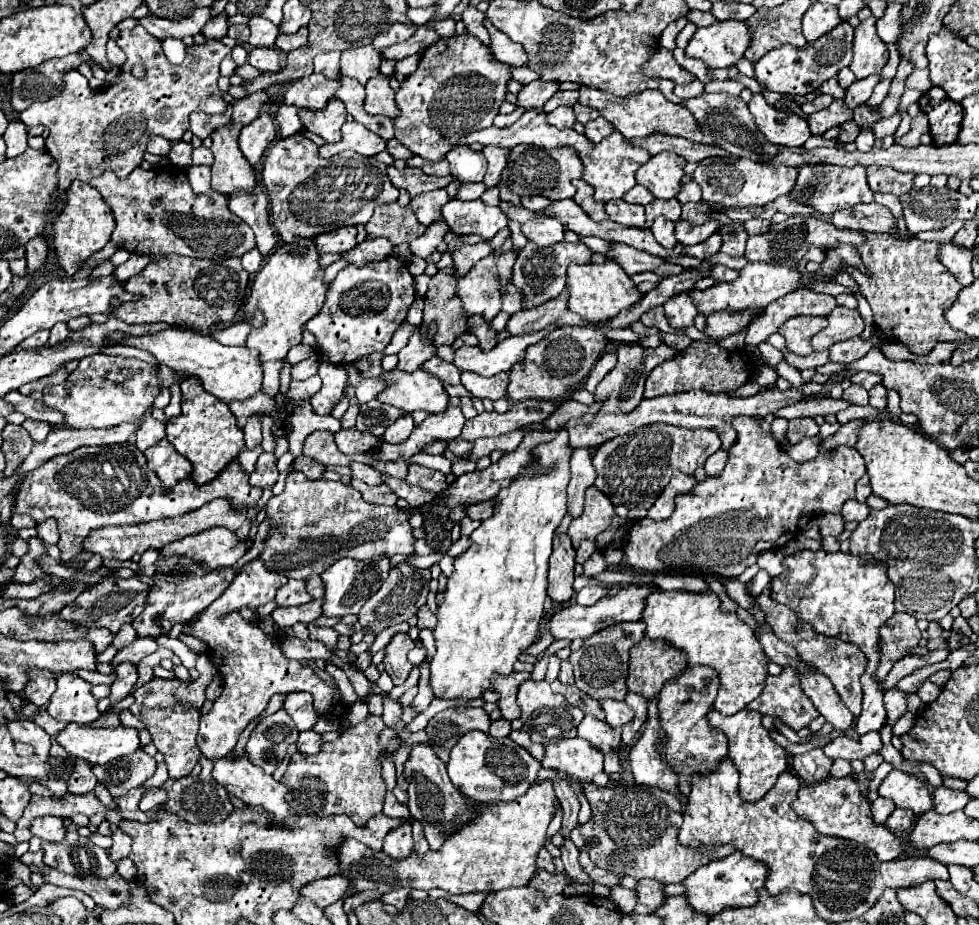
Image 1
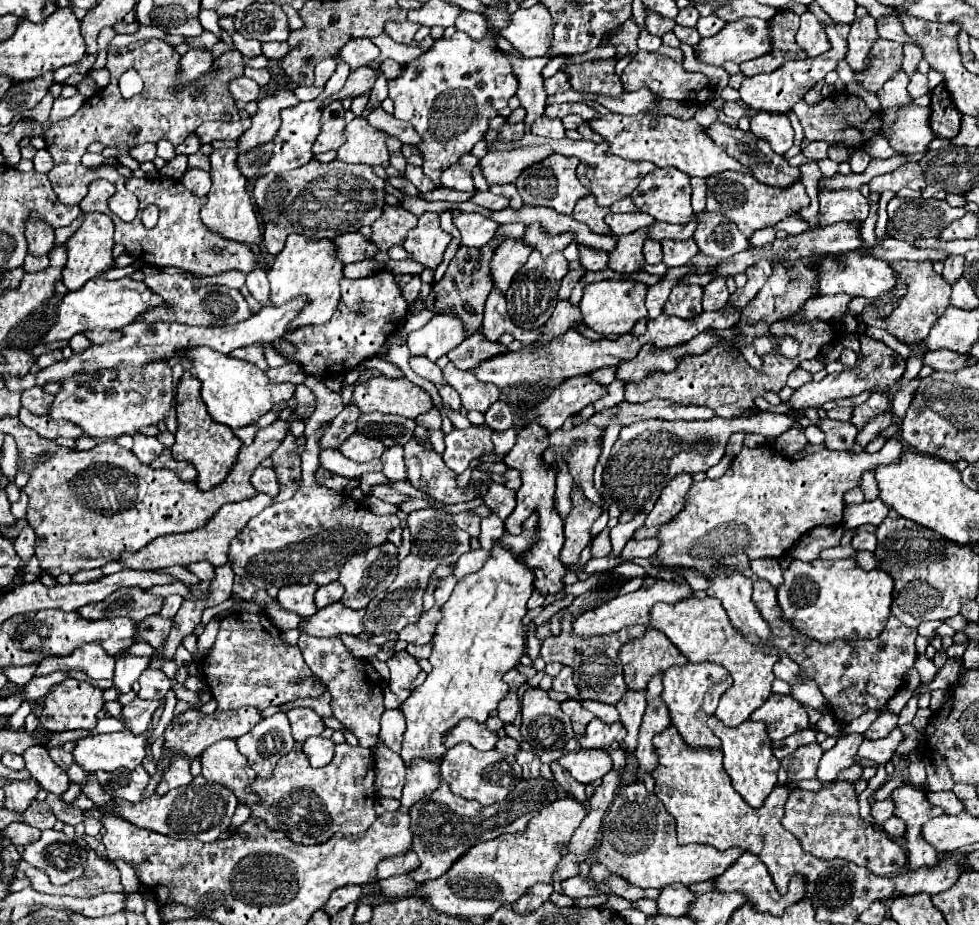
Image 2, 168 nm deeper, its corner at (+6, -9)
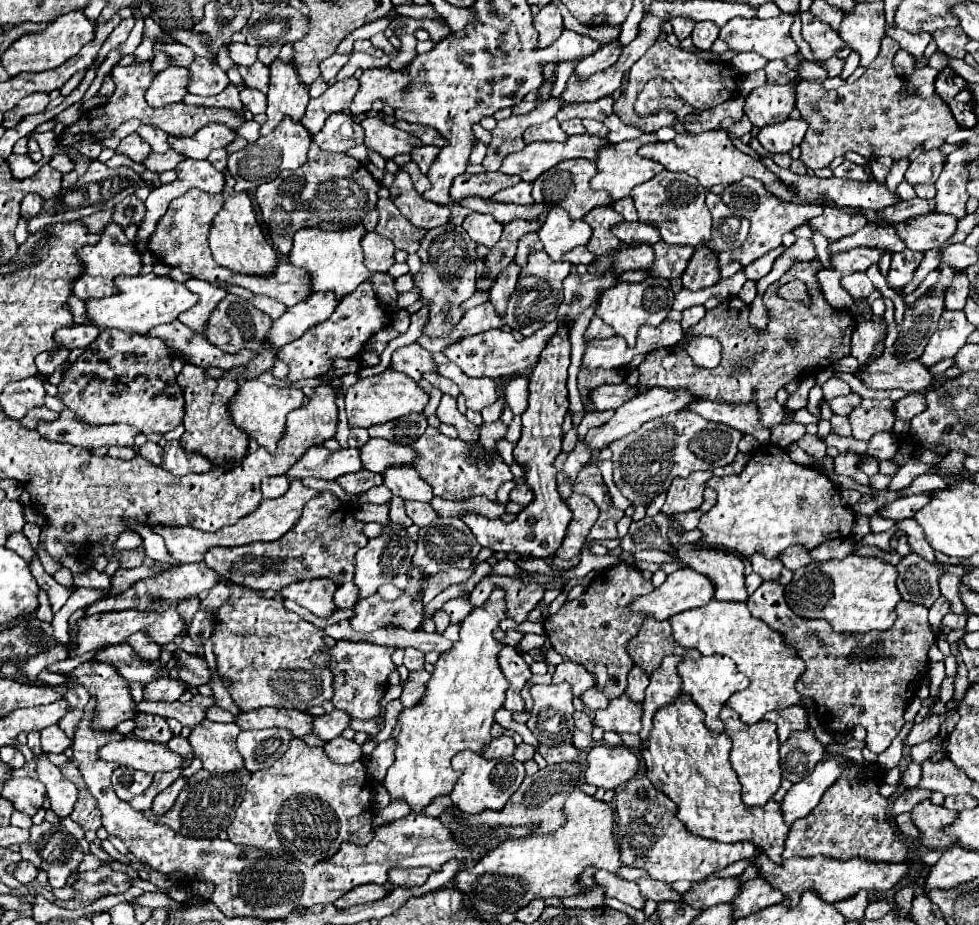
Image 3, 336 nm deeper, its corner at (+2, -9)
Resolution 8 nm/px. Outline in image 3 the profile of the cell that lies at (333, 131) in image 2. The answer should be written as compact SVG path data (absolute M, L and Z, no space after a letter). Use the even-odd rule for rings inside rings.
M333 113L313 141L325 151L349 151L363 143L363 127L347 113Z

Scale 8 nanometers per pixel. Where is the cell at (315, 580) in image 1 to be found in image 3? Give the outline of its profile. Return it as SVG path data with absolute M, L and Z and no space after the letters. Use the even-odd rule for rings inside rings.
M353 581L339 585L339 589L335 591L335 603L339 609L353 609L357 601L359 601L359 587Z

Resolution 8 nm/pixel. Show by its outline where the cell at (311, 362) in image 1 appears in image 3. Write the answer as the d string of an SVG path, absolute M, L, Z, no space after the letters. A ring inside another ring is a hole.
M243 381L239 387L239 393L235 395L233 403L229 405L229 411L233 415L233 421L237 427L245 429L251 439L255 439L261 447L265 447L269 453L275 451L279 439L285 433L285 419L293 409L299 409L303 405L303 393L301 389L277 389L269 387L261 381Z

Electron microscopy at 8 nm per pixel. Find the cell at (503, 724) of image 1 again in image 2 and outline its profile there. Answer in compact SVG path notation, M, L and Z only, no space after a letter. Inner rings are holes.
M505 735L505 737L499 737L495 749L501 751L501 753L511 753L511 755L515 755L515 753L519 751L519 743L517 743L515 739L511 739L511 737Z

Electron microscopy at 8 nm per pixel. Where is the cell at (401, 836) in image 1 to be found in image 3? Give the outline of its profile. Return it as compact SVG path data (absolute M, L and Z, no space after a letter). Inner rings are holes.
M421 867L421 869L393 869L389 871L389 883L395 887L417 887L427 881L431 875L431 869Z

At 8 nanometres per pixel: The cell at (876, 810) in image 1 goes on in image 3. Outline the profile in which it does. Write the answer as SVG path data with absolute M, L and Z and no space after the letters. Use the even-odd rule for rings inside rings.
M905 789L901 795L897 795L893 799L891 813L899 815L899 813L905 813L905 811L911 811L917 803L921 803L929 797L931 797L931 791L927 791L927 789Z

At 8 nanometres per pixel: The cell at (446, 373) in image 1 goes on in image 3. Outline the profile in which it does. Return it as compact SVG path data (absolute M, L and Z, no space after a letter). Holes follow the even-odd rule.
M419 343L401 347L391 357L391 369L409 375L413 381L419 381L423 373L435 371L437 365L431 361L431 353L425 351Z

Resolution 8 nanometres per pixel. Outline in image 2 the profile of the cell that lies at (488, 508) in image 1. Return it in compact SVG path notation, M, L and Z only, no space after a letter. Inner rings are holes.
M491 483L483 501L493 515L497 515L505 521L515 509L515 491L509 491L507 487L501 487L499 483Z

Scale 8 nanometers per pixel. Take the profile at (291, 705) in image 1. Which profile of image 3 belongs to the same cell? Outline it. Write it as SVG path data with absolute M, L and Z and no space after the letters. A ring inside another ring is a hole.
M333 709L331 713L327 715L321 715L321 717L315 717L313 721L313 733L325 741L329 739L335 739L339 737L347 725L351 723L351 717L345 713L345 711L339 711L339 709Z

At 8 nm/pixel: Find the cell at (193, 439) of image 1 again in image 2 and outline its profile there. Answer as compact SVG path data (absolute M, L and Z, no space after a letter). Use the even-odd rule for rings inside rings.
M183 373L179 387L177 387L177 423L179 423L179 427L177 427L177 435L175 435L177 439L175 439L175 445L171 447L171 453L173 453L173 459L195 465L195 469L199 473L199 477L197 477L199 489L211 489L229 475L229 471L235 463L235 455L243 443L239 441L239 437L233 435L233 431L229 427L225 427L221 423L213 423L215 419L209 415L209 411L201 403L199 389L201 389L199 381L191 373Z

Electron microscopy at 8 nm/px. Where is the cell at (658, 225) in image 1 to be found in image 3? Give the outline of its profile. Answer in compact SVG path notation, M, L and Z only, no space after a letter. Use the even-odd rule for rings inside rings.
M645 245L619 249L615 253L615 257L613 257L611 263L613 263L613 269L617 273L645 269L645 267L649 267L649 263L653 263L653 249L651 247L645 247Z

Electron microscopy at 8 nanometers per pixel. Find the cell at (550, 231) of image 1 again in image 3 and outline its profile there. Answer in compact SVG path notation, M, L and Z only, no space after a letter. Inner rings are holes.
M551 207L539 231L547 255L555 261L576 246L587 245L591 235L590 225L583 221L573 221L561 207Z

